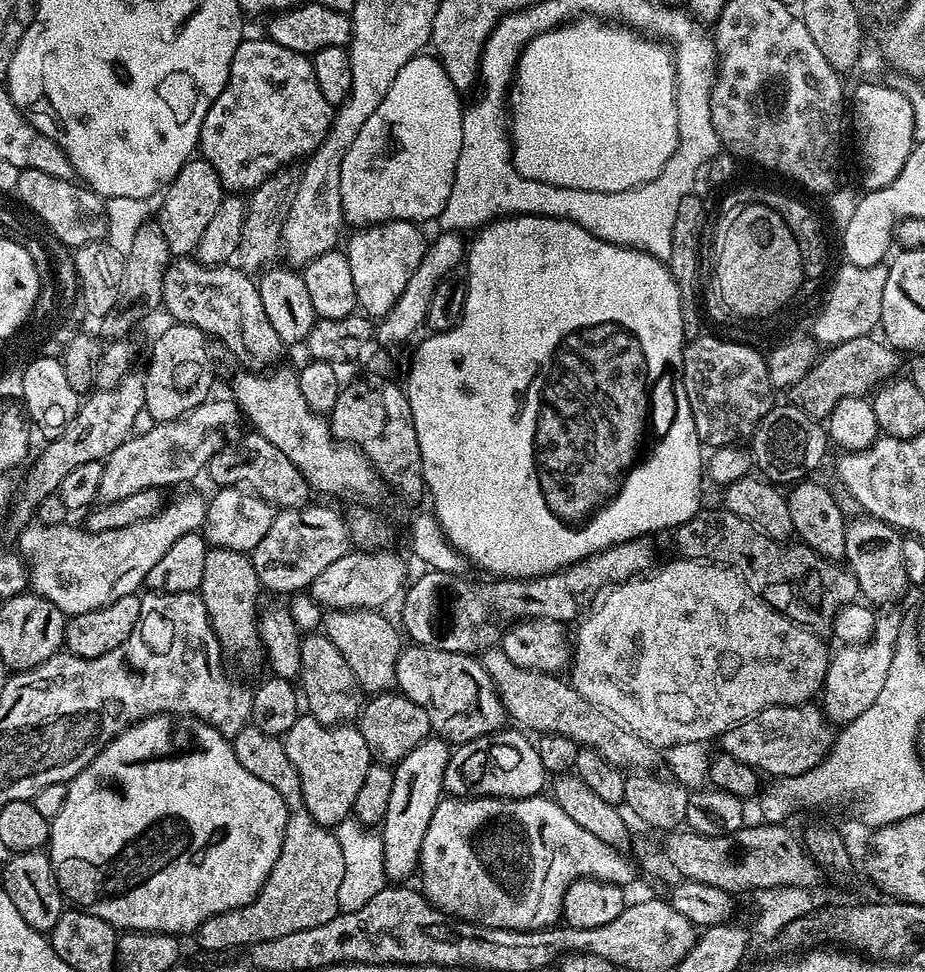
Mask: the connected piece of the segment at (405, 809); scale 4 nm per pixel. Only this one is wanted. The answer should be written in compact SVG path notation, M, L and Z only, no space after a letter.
M429 738L422 741L406 758L394 768L394 790L390 793L390 806L386 806L386 814L382 825L384 837L384 874L389 881L404 882L408 875L417 871L420 862L420 851L422 850L422 838L426 838L426 826L434 814L436 807L440 805L444 791L444 775L448 765L450 748L445 741L439 738Z

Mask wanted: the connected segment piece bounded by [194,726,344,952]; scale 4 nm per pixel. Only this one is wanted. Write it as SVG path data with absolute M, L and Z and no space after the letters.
M249 726L234 737L232 749L238 762L242 762L254 778L262 778L262 782L274 786L274 790L282 794L289 813L278 862L274 862L260 893L249 904L218 914L196 929L194 939L208 952L243 949L249 944L277 940L285 934L298 934L298 930L310 930L314 926L322 926L322 922L330 922L330 918L340 911L338 886L342 886L344 873L342 846L338 846L333 829L319 824L304 809L298 770L294 770L294 762L286 758L283 739Z

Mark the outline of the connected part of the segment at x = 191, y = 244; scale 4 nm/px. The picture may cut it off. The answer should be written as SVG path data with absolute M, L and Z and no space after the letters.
M193 158L182 166L175 180L163 193L164 201L160 204L160 216L158 216L161 232L172 254L179 253L179 248L184 254L195 253L199 239L202 238L214 214L217 214L219 204L222 203L225 195L226 189L221 186L218 174L208 160Z

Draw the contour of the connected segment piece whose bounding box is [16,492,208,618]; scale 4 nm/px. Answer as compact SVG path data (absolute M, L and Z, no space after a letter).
M188 492L169 504L167 501L166 506L161 507L156 515L142 522L134 522L130 526L122 526L118 530L90 532L70 524L44 525L33 522L19 531L16 548L20 556L28 561L31 591L54 602L54 606L58 606L58 610L62 610L65 617L71 618L78 614L86 614L86 610L110 606L110 602L123 596L139 593L145 587L146 574L150 574L150 569L161 560L162 554L166 554L166 550L170 550L170 546L174 546L178 538L203 529L207 509L205 497L200 497L196 492Z

